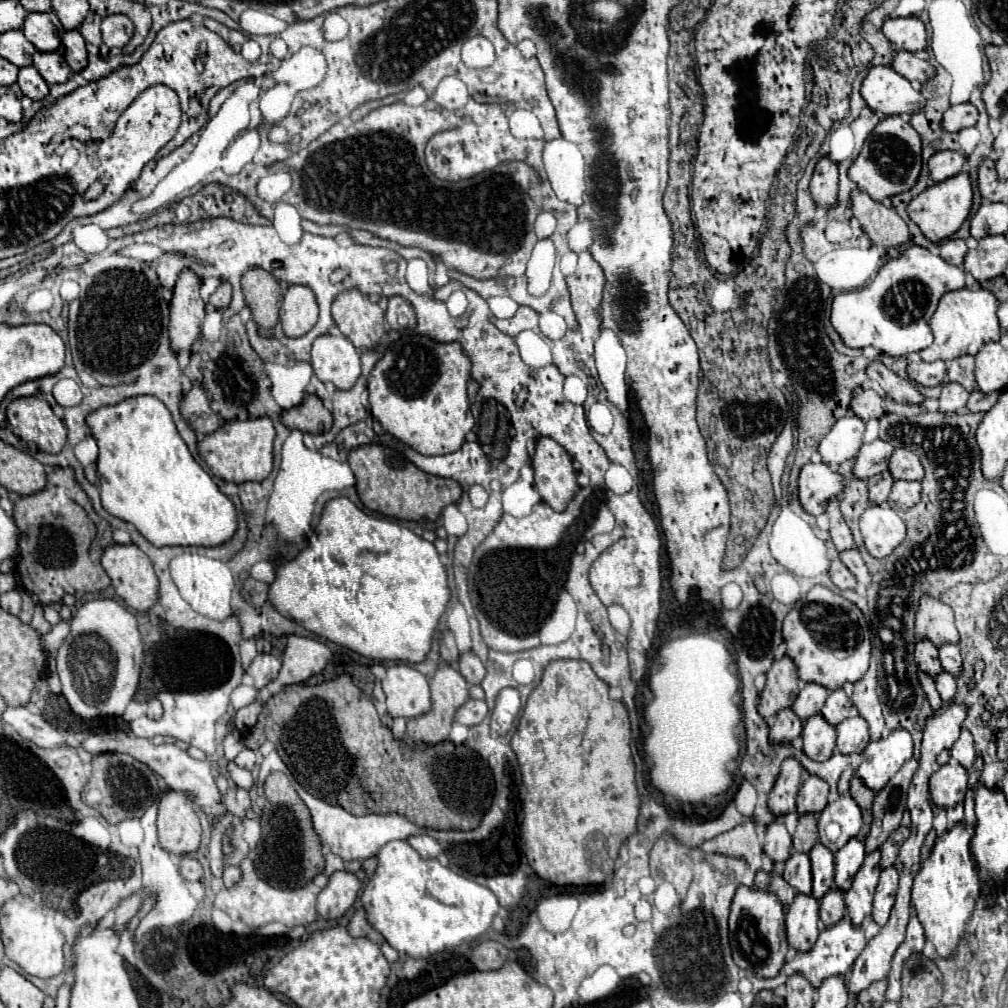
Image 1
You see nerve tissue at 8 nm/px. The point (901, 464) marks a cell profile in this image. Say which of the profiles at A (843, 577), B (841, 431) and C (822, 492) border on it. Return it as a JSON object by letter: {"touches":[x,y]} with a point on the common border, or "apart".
{"A":"apart","B":"apart","C":"apart"}

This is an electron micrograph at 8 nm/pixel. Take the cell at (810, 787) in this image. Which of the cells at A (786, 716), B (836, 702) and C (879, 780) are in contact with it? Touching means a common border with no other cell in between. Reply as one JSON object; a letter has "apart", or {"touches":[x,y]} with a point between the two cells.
{"A":"apart","B":"apart","C":"apart"}

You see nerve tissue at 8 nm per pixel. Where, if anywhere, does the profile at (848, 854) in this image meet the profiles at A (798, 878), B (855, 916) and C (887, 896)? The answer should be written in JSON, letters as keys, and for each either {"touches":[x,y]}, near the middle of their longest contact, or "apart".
{"A":"apart","B":{"touches":[855,874]},"C":"apart"}

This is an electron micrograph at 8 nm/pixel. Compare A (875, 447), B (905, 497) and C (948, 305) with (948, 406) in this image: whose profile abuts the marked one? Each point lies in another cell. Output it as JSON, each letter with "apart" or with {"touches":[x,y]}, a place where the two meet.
{"A":"apart","B":"apart","C":"apart"}

